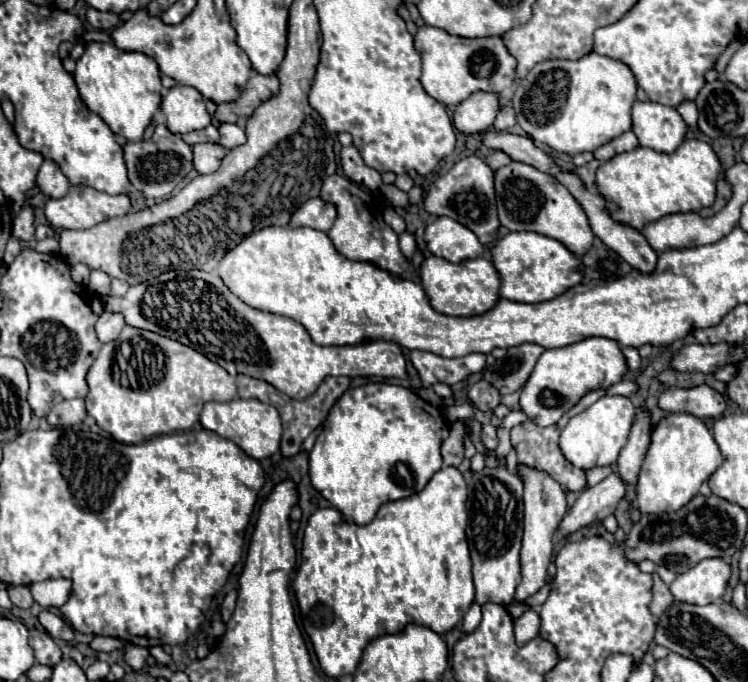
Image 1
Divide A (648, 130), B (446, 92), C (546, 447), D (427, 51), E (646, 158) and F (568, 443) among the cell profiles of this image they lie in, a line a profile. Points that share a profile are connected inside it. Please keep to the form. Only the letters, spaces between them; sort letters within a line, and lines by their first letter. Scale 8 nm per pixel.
A
B D
C
E
F

